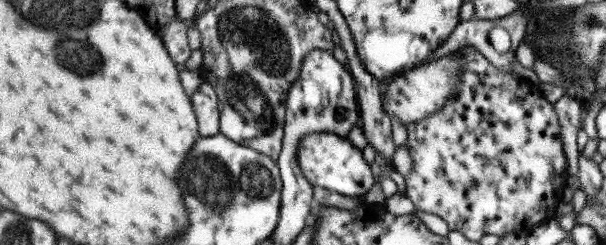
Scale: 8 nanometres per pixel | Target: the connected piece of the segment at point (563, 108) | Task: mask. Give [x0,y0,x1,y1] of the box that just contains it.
[552,95,581,177]

